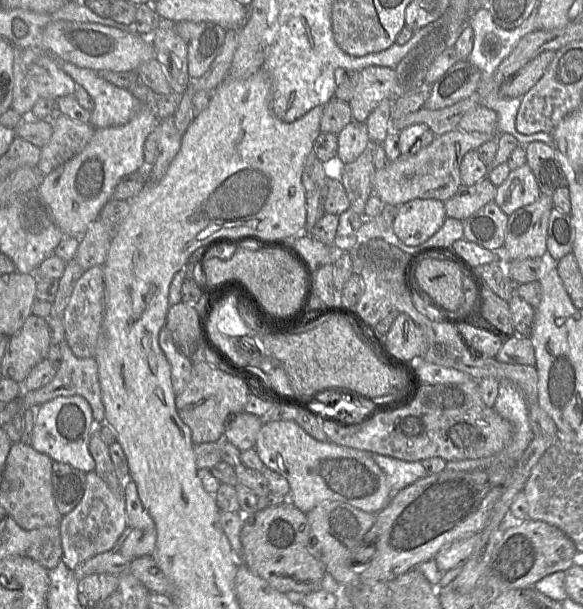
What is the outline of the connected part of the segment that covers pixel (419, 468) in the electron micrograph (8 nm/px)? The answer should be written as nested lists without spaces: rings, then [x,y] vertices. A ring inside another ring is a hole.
[[[373,453],[371,456],[385,473],[392,495],[428,475],[419,461],[407,462],[377,453]]]

